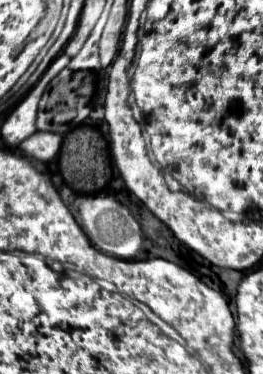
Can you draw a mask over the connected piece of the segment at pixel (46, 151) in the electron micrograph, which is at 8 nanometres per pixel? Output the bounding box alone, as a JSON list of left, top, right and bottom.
[19,132,63,160]

